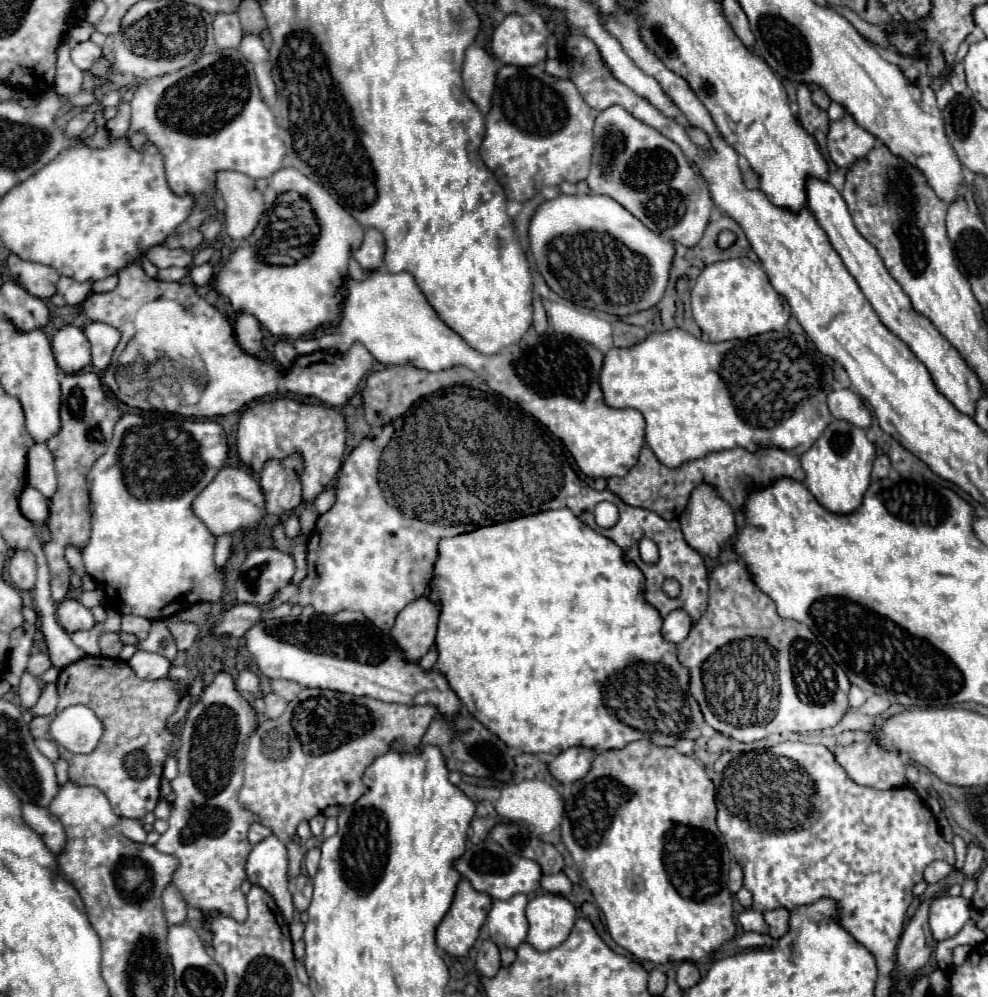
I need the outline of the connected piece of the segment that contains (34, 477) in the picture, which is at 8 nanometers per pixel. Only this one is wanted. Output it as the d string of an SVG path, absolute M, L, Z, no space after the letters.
M34 443L28 449L28 485L36 487L46 497L56 493L56 469L46 443Z

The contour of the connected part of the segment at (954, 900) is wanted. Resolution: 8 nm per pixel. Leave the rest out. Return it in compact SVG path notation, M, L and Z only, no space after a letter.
M942 895L930 903L930 933L934 941L954 937L970 919L970 901L964 897Z

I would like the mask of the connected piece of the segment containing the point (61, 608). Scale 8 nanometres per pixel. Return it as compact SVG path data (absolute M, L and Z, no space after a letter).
M64 599L60 605L58 605L58 623L68 631L68 633L74 633L74 631L80 631L80 629L92 629L94 627L94 617L92 617L92 611L84 605L80 605L78 601L74 599Z

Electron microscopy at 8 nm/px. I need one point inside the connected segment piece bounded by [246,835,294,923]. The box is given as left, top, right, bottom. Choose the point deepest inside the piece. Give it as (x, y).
(267, 867)

